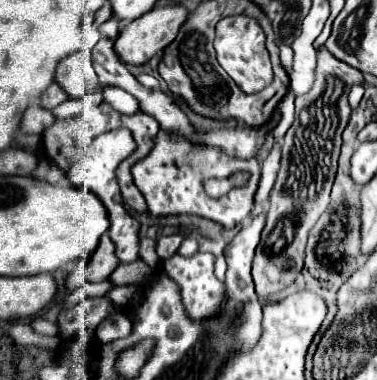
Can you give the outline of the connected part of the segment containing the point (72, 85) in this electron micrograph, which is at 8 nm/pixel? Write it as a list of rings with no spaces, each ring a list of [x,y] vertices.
[[[80,47],[78,53],[72,53],[58,63],[56,83],[62,85],[62,89],[72,99],[80,99],[100,87],[98,77],[92,67],[90,47]]]

